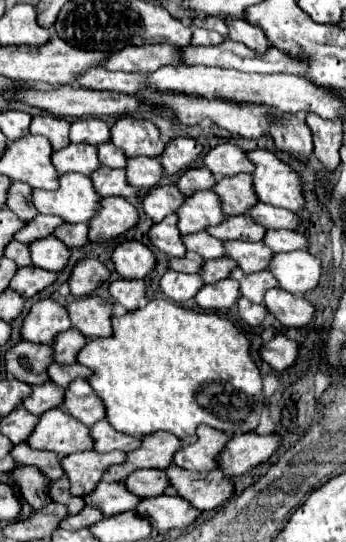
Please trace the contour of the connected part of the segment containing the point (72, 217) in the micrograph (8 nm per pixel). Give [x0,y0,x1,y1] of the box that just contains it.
[33,174,101,224]

